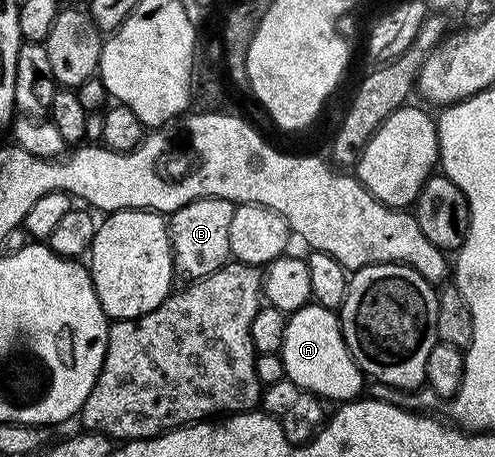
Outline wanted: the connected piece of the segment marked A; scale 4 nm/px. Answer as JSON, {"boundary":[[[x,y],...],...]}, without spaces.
{"boundary":[[[311,302],[287,319],[290,320],[286,323],[280,348],[286,379],[294,382],[299,392],[309,393],[322,401],[353,401],[359,398],[363,394],[364,372],[359,369],[342,335],[341,318],[331,308]]]}

